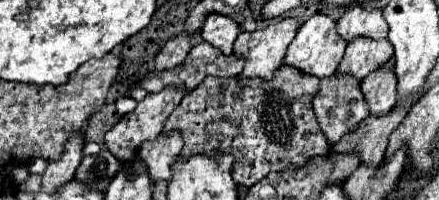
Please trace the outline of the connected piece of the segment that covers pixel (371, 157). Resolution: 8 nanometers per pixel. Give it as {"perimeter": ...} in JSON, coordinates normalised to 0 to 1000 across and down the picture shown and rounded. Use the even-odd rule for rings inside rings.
{"perimeter":[[[911,525],[893,545],[875,585],[838,575],[811,665],[784,675],[752,755],[765,765],[815,765],[820,815],[838,835],[861,835],[875,795],[875,755],[884,735],[888,665],[911,625],[920,575],[934,555],[929,525]]]}

